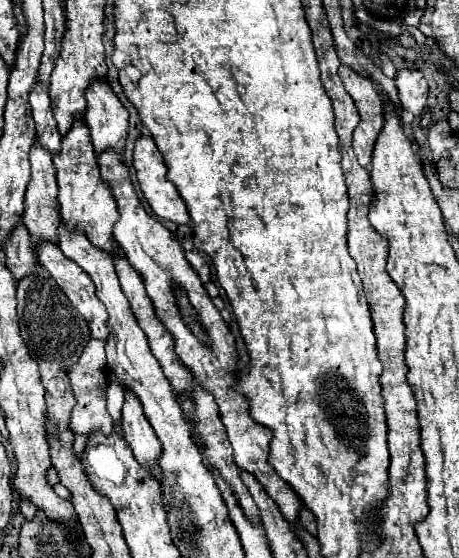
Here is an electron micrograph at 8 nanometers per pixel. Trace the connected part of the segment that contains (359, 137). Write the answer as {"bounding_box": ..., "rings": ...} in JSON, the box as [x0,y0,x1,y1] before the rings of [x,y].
{"bounding_box":[340,65,384,167],"rings":[[[340,65],[340,79],[356,103],[360,123],[354,129],[354,153],[362,167],[370,165],[374,141],[378,139],[384,125],[384,101],[378,95],[378,87],[370,77],[356,73],[354,69]]]}

